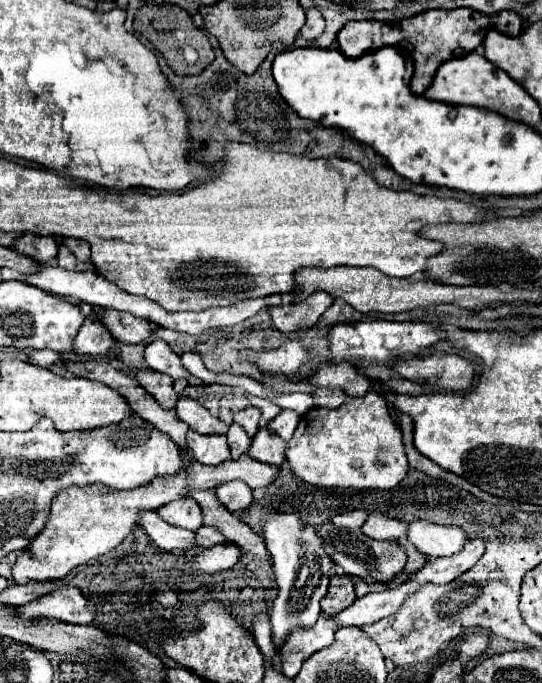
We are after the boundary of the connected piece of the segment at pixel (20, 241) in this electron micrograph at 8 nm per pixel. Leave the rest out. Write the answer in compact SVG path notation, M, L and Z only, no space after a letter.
M23 234L15 240L15 250L25 252L29 258L39 264L49 264L57 258L59 244L55 236L39 236L39 234Z

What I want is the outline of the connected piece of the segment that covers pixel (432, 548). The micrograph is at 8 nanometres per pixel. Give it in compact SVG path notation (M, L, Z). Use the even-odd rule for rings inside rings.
M415 520L409 524L407 540L425 556L439 558L459 552L467 536L459 526L439 526L429 520Z

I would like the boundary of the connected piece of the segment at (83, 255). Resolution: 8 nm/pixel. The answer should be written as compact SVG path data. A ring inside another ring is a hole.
M61 238L61 244L65 244L77 256L79 262L89 260L89 244L87 242L81 242L81 240L75 240L75 238Z

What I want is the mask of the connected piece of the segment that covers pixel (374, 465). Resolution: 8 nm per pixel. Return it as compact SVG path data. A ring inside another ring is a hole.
M373 388L369 396L351 398L335 410L311 408L305 412L285 456L291 472L315 486L395 488L409 472L401 430L391 420L387 402Z

